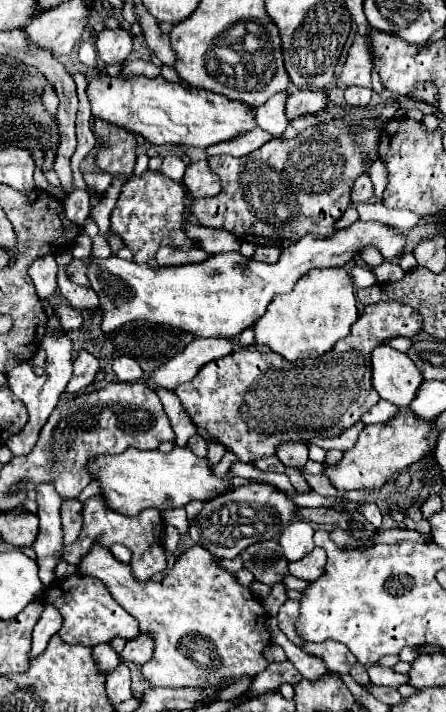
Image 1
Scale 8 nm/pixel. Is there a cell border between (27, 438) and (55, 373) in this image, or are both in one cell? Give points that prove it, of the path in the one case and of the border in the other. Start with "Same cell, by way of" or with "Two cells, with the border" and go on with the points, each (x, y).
Same cell, by way of (45, 407)

